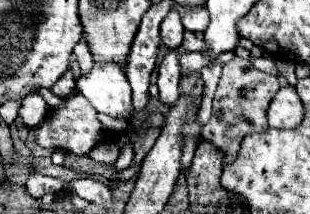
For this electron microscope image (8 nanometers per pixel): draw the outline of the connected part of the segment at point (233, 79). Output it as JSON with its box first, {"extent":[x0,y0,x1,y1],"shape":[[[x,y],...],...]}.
{"extent":[202,58,280,164],"shape":[[[234,58],[222,66],[222,76],[218,80],[216,96],[214,96],[214,108],[210,122],[202,128],[202,138],[210,140],[216,148],[224,150],[226,164],[232,162],[240,150],[240,140],[250,132],[260,132],[268,128],[266,122],[266,110],[280,90],[278,76],[270,76],[266,72],[260,72],[252,66],[250,60]]]}

